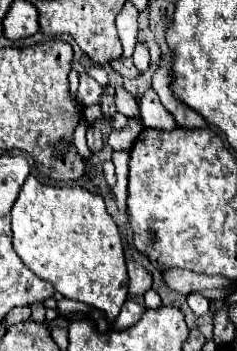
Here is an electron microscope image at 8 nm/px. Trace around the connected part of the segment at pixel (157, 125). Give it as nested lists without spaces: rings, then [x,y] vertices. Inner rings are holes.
[[[147,89],[141,99],[139,99],[139,109],[141,109],[141,117],[145,127],[153,127],[153,129],[163,129],[163,131],[171,131],[175,127],[175,119],[173,115],[161,105],[157,93],[153,89]]]

